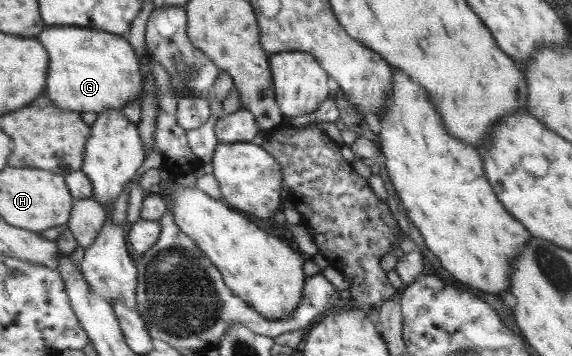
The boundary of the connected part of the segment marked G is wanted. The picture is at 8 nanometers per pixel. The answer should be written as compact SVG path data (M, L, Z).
M62 25L62 26L46 26L41 34L36 36L36 39L40 44L44 44L44 48L48 50L48 56L52 60L52 76L48 76L48 92L44 96L50 98L50 100L56 100L56 104L60 104L60 109L76 111L76 112L104 112L108 109L118 109L122 110L122 107L127 106L128 102L132 102L134 99L140 98L142 96L142 76L140 75L140 70L138 68L138 60L136 54L134 53L134 48L126 40L126 36L116 35L115 33L106 32L102 29L91 29L82 28L77 26Z

